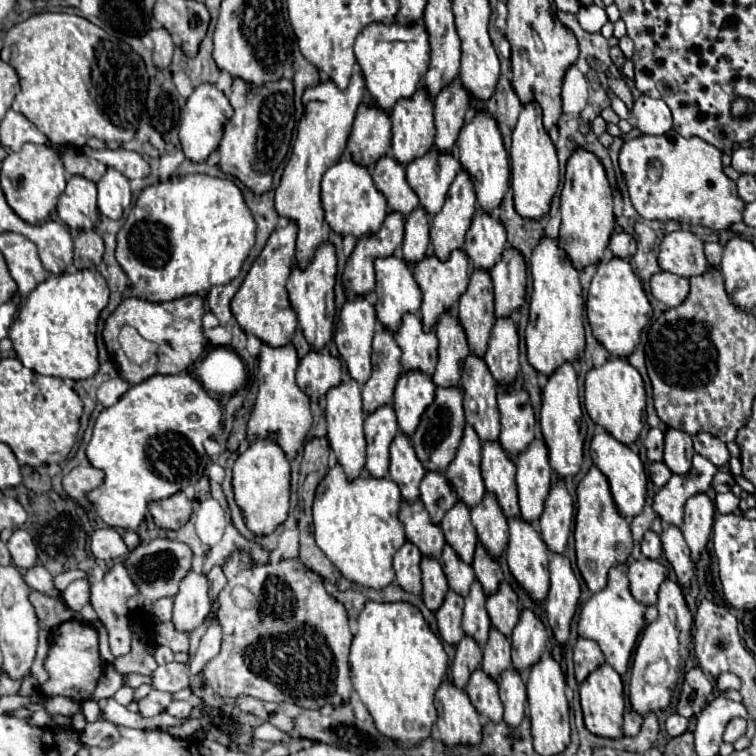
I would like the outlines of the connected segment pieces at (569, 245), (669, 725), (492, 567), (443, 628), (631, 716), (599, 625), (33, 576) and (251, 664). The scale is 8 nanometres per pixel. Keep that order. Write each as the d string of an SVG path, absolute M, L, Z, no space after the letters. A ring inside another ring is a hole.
M577 150L567 162L565 184L561 190L561 232L559 248L567 254L577 270L597 264L603 258L603 250L615 228L613 216L613 194L607 182L603 164L599 158L587 150Z
M671 714L665 722L665 730L669 736L679 736L689 728L689 718L683 718L679 714Z
M477 544L477 550L475 550L475 560L473 560L473 570L475 570L475 576L479 580L479 584L483 586L483 592L489 596L489 594L495 594L501 580L503 580L503 572L497 564L497 560L493 560L485 548L481 544Z
M449 590L443 606L437 610L437 628L441 638L453 646L457 646L459 640L465 636L461 628L461 616L463 616L463 596Z
M633 710L627 712L625 714L625 722L623 722L623 734L625 736L637 736L639 730L641 730L641 724L643 722L639 722L639 714L635 714Z
M611 568L609 570L609 582L607 582L605 590L593 594L583 604L577 632L583 638L595 640L599 644L599 648L603 650L607 664L611 664L623 676L627 672L629 658L633 654L637 638L639 638L641 630L645 628L645 610L647 610L647 606L641 604L641 602L637 602L631 596L627 574L621 572L619 568Z
M33 566L25 572L25 582L33 588L33 590L39 590L47 596L59 596L59 592L55 590L53 586L53 578L51 574L43 568L43 566Z
M233 552L223 566L227 576L225 588L219 592L219 622L223 626L221 652L203 668L205 680L219 696L253 696L267 702L291 702L301 708L319 710L323 706L343 706L349 702L353 684L349 678L347 654L351 646L351 630L345 608L325 592L323 578L307 570L301 560L281 560L277 564L255 564L245 552ZM235 586L247 586L259 596L253 608L239 608L231 598Z

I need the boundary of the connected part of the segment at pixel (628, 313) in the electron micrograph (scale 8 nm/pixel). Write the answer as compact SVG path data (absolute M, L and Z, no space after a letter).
M613 258L609 262L599 262L597 272L591 280L591 288L587 294L587 320L593 336L603 344L603 348L617 358L629 358L635 346L639 344L641 330L647 326L653 308L647 300L647 294L633 272L631 264L623 258Z

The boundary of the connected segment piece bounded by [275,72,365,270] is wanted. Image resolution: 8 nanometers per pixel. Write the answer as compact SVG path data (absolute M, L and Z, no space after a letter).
M355 72L351 76L349 88L339 90L331 80L323 82L303 94L305 112L297 126L297 140L291 152L291 158L283 170L281 182L275 190L275 210L279 216L289 218L297 224L297 266L305 270L317 246L323 242L321 230L323 230L323 206L321 206L321 178L323 174L335 166L347 146L347 138L353 126L355 112L365 96L365 82L361 72Z

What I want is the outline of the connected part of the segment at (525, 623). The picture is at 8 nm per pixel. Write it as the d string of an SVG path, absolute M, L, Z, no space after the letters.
M523 610L519 624L513 630L511 646L513 668L517 672L525 672L543 656L547 648L547 630L531 610Z

